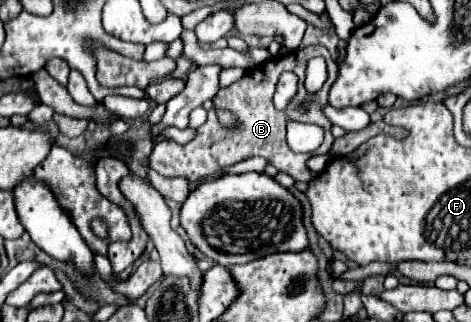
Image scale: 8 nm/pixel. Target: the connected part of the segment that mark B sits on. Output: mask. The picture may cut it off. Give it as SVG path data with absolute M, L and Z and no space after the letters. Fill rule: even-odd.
M311 45L311 47L299 49L295 53L271 57L265 63L261 63L259 67L251 69L247 75L243 75L231 87L225 87L225 89L221 89L217 93L215 107L235 115L235 119L237 119L237 127L235 129L227 129L227 127L223 127L219 123L217 109L209 111L209 119L197 129L197 137L191 143L179 145L173 139L161 139L153 147L153 153L149 157L149 161L151 161L149 165L151 165L151 169L155 169L163 177L187 177L193 183L193 181L199 181L199 179L203 181L203 179L221 175L223 169L227 169L227 167L231 167L231 165L235 165L239 161L245 161L249 157L259 155L259 157L265 157L271 165L275 165L279 171L289 173L295 181L311 181L317 175L307 167L307 161L313 155L327 155L331 151L333 141L335 141L335 137L331 135L331 127L333 125L323 115L323 107L327 105L327 95L329 95L329 89L335 83L335 79L337 79L337 61L329 55L329 51L323 45ZM319 55L325 57L325 61L329 65L329 79L323 85L323 89L317 93L317 97L315 97L313 105L309 107L309 111L303 115L303 113L297 111L297 105L301 101L305 101L305 97L307 97L305 87L303 87L305 65L307 65L307 61L311 57L319 57ZM283 71L295 73L299 77L299 83L297 83L297 93L291 99L289 107L285 111L277 111L275 105L273 105L273 93L275 93L279 75ZM287 121L303 121L303 123L317 123L317 125L321 125L325 129L325 141L323 141L321 149L317 149L315 153L295 153L295 151L291 151L289 145L287 145L287 139L285 139Z

